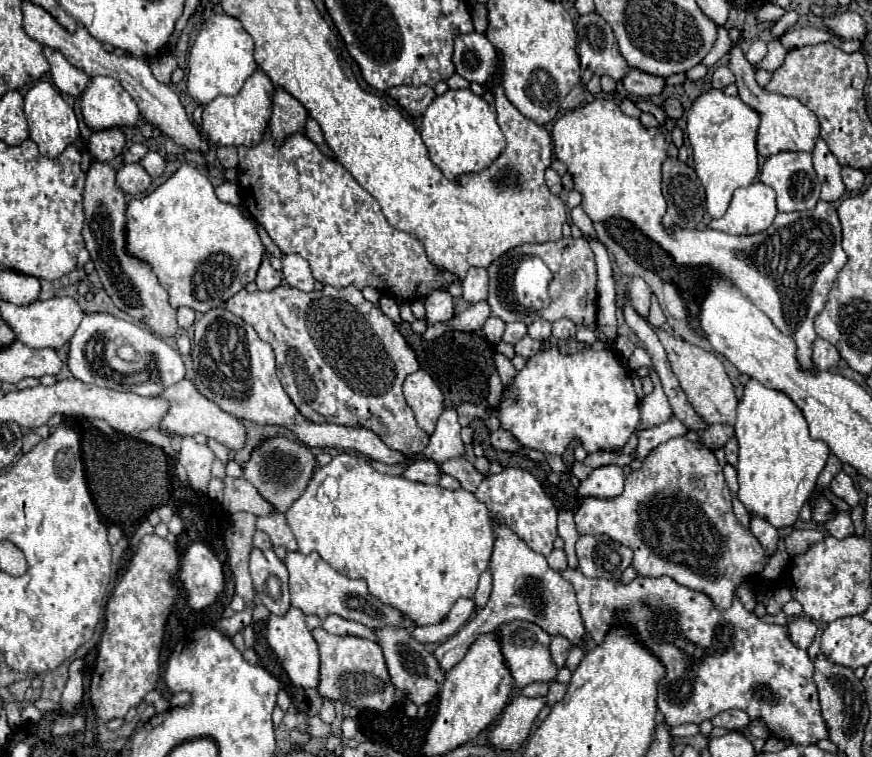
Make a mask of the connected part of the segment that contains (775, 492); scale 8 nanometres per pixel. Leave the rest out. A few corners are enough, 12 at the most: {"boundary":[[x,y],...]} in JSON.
{"boundary":[[756,379],[734,425],[738,499],[794,525],[830,447]]}

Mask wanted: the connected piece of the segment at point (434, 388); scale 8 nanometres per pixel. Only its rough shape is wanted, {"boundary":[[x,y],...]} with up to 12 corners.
{"boundary":[[426,371],[406,377],[404,397],[432,435],[444,395]]}

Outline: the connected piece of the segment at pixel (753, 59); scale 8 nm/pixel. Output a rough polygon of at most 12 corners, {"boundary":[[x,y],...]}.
{"boundary":[[754,41],[746,59],[756,65],[766,57],[766,43]]}

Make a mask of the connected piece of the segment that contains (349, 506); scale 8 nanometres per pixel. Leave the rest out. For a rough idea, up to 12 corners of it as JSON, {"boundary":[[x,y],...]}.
{"boundary":[[318,467],[286,511],[302,553],[422,627],[494,547],[474,493]]}

